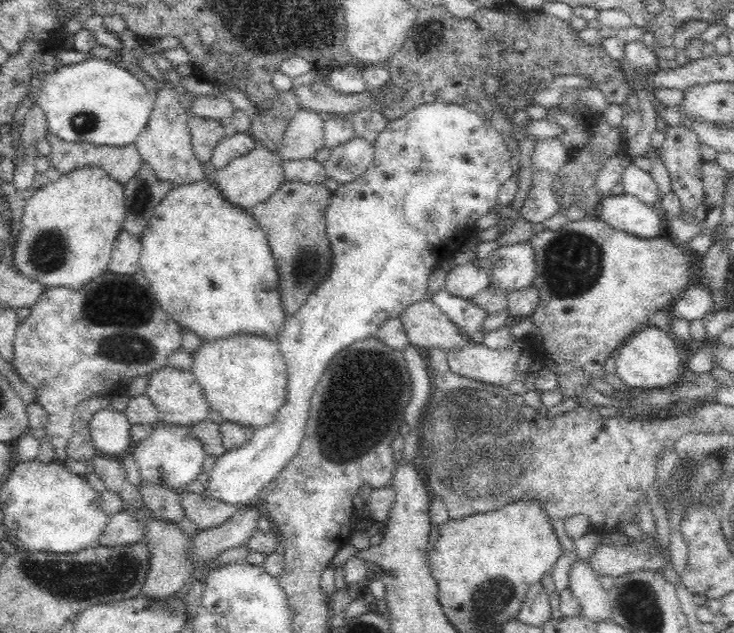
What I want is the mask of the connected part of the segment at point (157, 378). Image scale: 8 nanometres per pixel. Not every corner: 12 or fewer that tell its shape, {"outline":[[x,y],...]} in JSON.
{"outline":[[191,370],[150,374],[159,422],[191,427],[211,406]]}

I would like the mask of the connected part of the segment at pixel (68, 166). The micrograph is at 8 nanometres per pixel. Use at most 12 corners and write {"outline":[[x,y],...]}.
{"outline":[[48,133],[61,176],[98,167],[126,185],[143,160],[135,144],[97,147]]}

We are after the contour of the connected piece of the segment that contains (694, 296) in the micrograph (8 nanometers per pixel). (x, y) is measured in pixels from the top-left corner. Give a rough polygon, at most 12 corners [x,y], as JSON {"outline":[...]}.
{"outline":[[691,286],[672,304],[672,317],[701,320],[714,312],[710,291]]}

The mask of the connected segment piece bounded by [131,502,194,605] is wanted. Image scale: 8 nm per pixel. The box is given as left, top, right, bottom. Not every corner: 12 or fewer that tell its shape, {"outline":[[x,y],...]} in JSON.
{"outline":[[143,502],[150,570],[142,595],[155,604],[178,596],[194,574],[190,536],[154,517]]}

